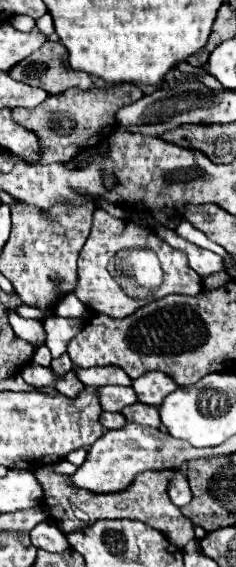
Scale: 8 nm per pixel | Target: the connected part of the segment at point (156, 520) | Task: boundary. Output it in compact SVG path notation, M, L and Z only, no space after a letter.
M44 465L40 467L34 477L42 485L42 503L50 511L50 519L58 525L62 533L70 531L80 531L86 529L88 525L100 521L100 519L136 519L142 521L156 531L160 531L174 547L182 549L188 541L194 539L194 525L190 519L184 519L180 509L170 501L166 487L170 483L172 471L144 471L142 475L136 475L132 485L128 485L122 491L116 493L92 493L80 487L74 487L70 483L68 475L56 473L54 465Z

